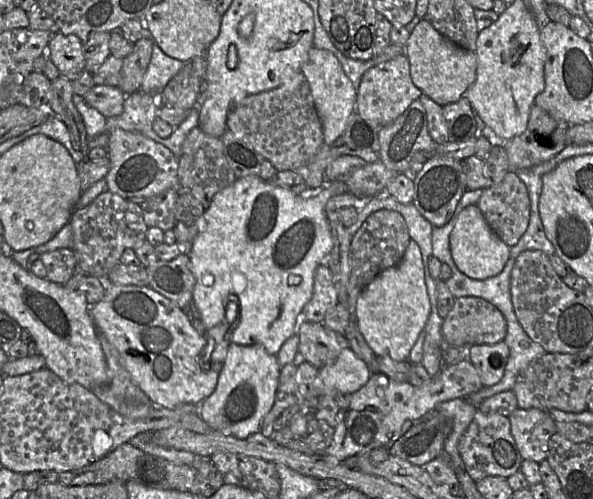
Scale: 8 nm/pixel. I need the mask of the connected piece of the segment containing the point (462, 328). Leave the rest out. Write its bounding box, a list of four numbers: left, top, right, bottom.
[442,296,507,348]

